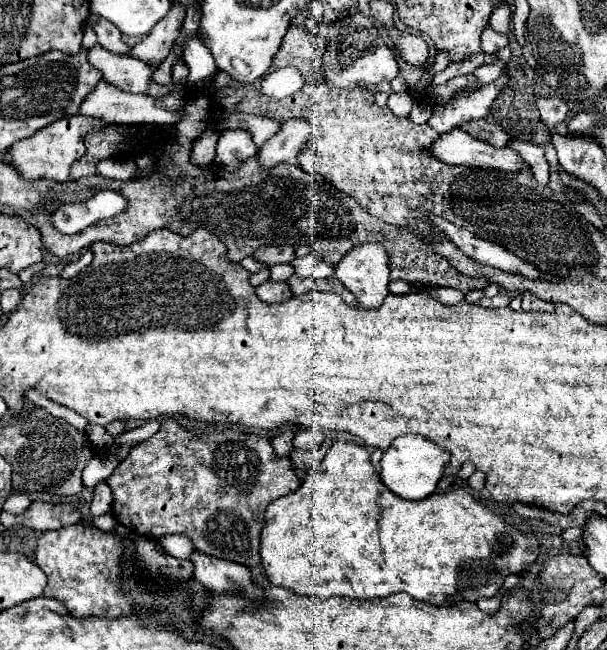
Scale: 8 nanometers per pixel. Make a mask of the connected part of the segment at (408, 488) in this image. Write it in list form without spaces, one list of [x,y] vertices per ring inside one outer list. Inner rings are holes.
[[[401,435],[391,443],[391,447],[381,457],[381,481],[395,495],[403,499],[425,499],[435,491],[447,459],[449,459],[449,453],[445,453],[441,447],[437,447],[427,437]]]

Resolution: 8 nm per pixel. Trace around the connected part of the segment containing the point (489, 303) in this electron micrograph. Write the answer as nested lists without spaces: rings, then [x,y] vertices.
[[[499,293],[499,295],[495,295],[495,297],[483,297],[481,301],[479,301],[483,307],[507,307],[509,303],[511,303],[511,295],[509,293]]]

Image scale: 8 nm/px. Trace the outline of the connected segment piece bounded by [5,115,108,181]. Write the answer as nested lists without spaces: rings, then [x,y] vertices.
[[[63,117],[63,121],[55,121],[55,125],[47,125],[47,129],[41,129],[39,133],[17,141],[11,149],[5,161],[13,163],[23,177],[27,179],[53,179],[53,181],[67,181],[71,173],[71,165],[79,161],[85,155],[85,135],[89,131],[105,129],[108,124],[97,117]]]

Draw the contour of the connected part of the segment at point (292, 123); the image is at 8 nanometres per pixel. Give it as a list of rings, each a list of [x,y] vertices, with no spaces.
[[[290,119],[283,123],[281,133],[267,141],[263,149],[259,149],[259,161],[263,167],[277,165],[281,161],[297,161],[301,155],[301,149],[305,147],[305,141],[311,139],[315,127],[306,120]]]

